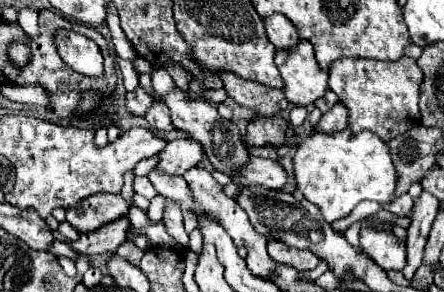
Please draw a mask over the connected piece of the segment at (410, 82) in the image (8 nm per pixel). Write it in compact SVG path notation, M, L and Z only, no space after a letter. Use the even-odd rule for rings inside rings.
M342 57L330 65L330 89L340 97L342 105L348 109L348 129L352 133L358 131L372 131L382 141L390 141L392 137L406 131L406 127L420 125L420 111L418 111L418 97L420 97L420 83L422 71L414 59L402 57L398 61L376 61L376 59L362 59L362 57Z

